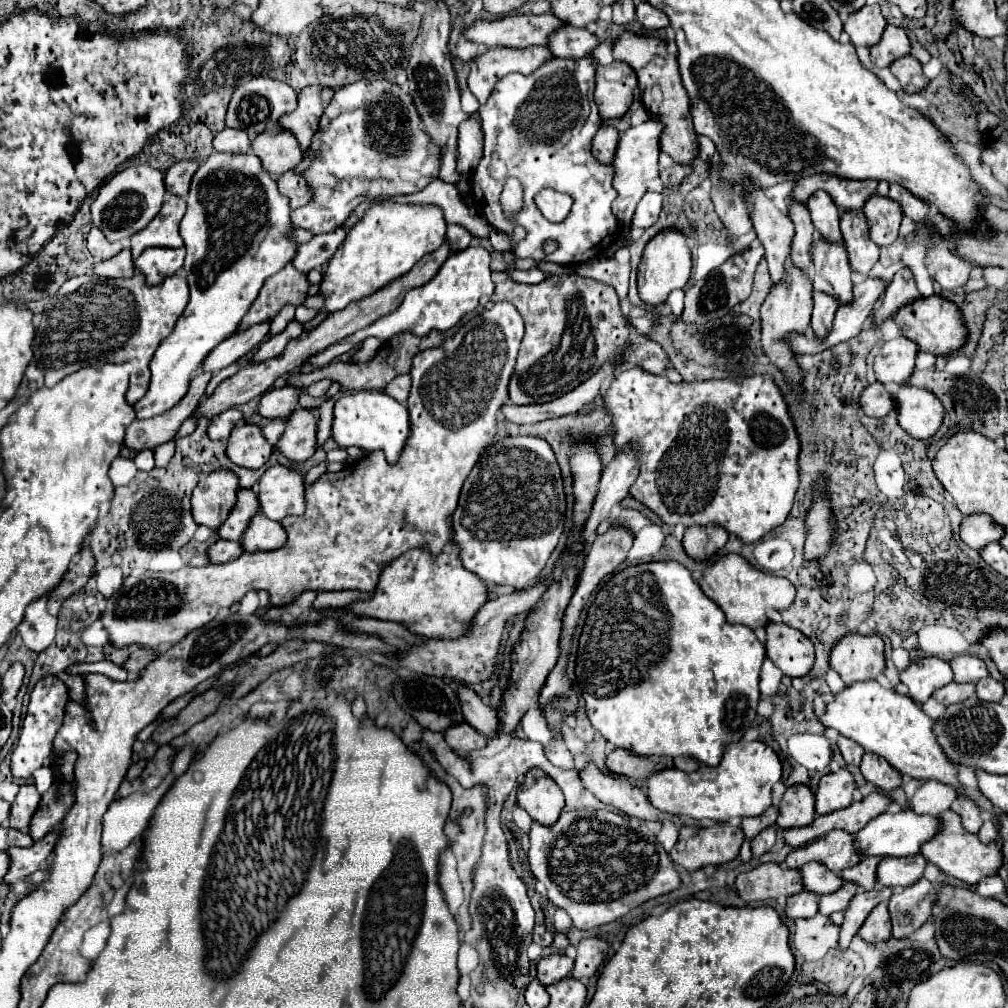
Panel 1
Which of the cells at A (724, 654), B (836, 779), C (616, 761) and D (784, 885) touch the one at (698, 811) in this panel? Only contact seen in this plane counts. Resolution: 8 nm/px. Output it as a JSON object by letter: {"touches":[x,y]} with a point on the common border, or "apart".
{"A":{"touches":[722,755]},"B":"apart","C":{"touches":[658,771]},"D":"apart"}

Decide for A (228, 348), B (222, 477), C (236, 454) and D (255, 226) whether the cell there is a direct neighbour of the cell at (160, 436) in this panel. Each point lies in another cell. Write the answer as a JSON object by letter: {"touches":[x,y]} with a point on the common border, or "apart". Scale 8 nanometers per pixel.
{"A":{"touches":[205,371]},"B":"apart","C":"apart","D":{"touches":[174,404]}}

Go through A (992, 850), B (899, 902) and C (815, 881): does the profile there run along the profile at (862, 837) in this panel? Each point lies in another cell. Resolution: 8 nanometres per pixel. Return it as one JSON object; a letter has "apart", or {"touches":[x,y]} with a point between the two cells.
{"A":{"touches":[931,835]},"B":"apart","C":"apart"}

